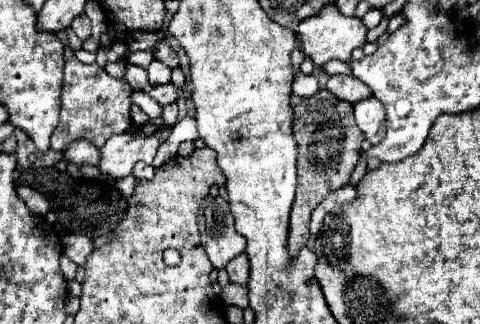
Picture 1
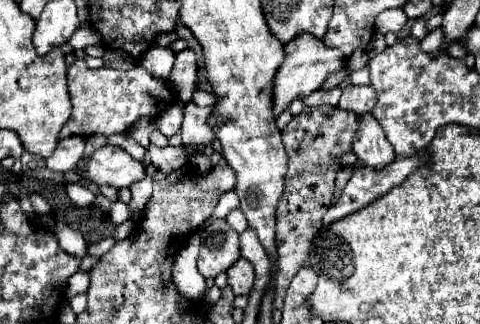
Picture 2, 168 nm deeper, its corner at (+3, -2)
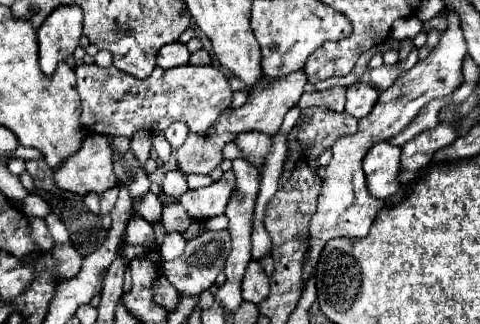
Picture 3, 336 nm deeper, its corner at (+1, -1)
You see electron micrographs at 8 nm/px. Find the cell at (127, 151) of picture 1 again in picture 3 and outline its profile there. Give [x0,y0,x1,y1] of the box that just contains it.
[54,134,118,196]

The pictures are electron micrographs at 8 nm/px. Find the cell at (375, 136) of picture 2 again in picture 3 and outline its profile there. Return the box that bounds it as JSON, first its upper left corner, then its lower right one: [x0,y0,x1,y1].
[364,140,400,200]

